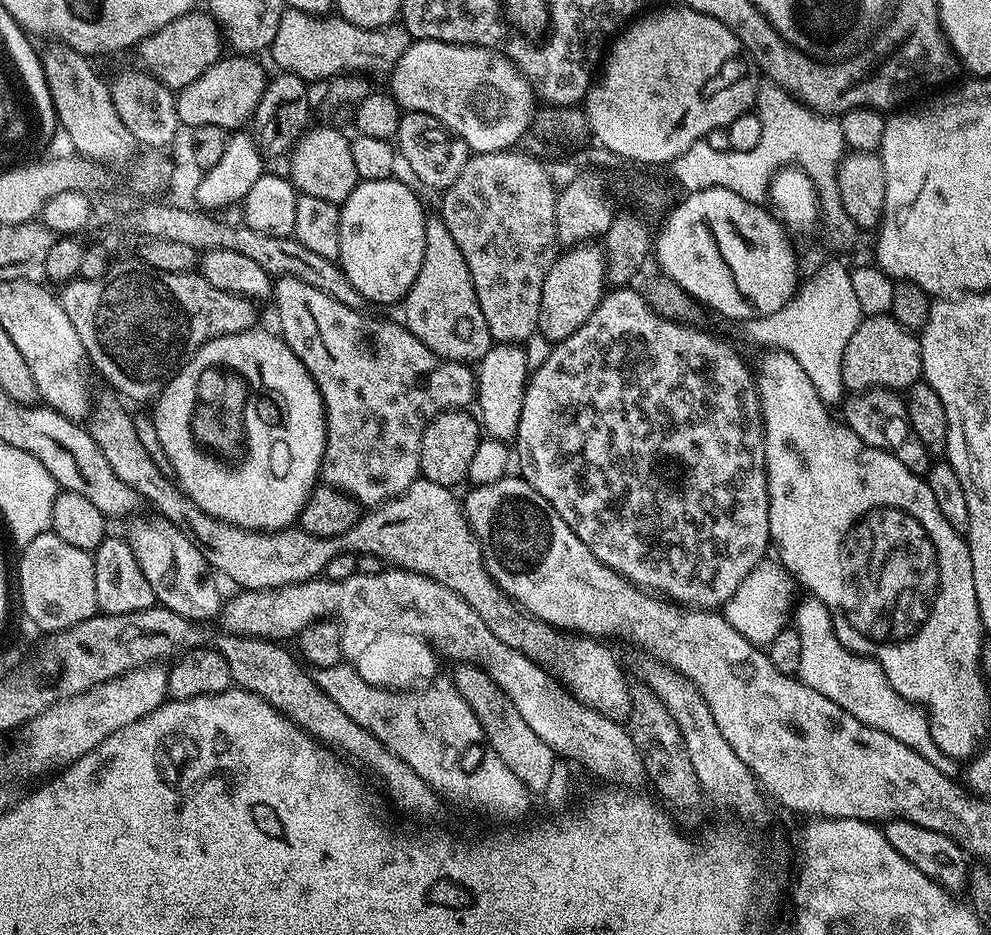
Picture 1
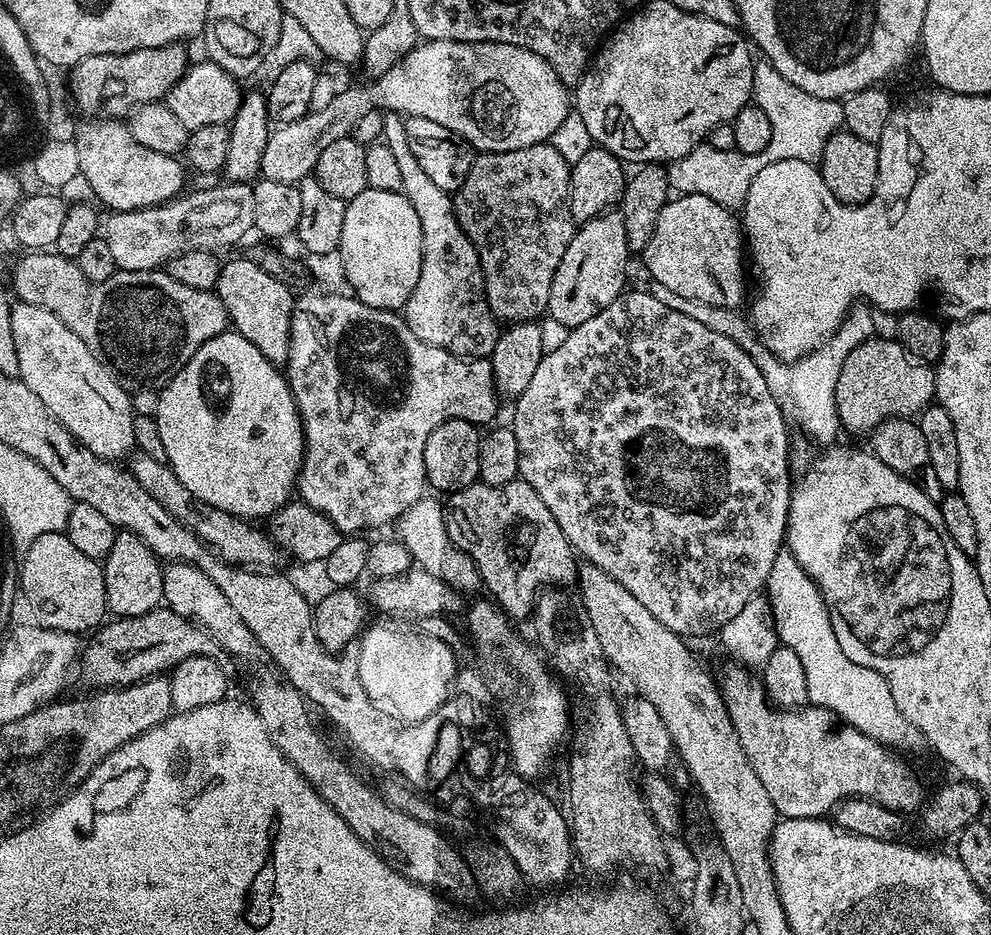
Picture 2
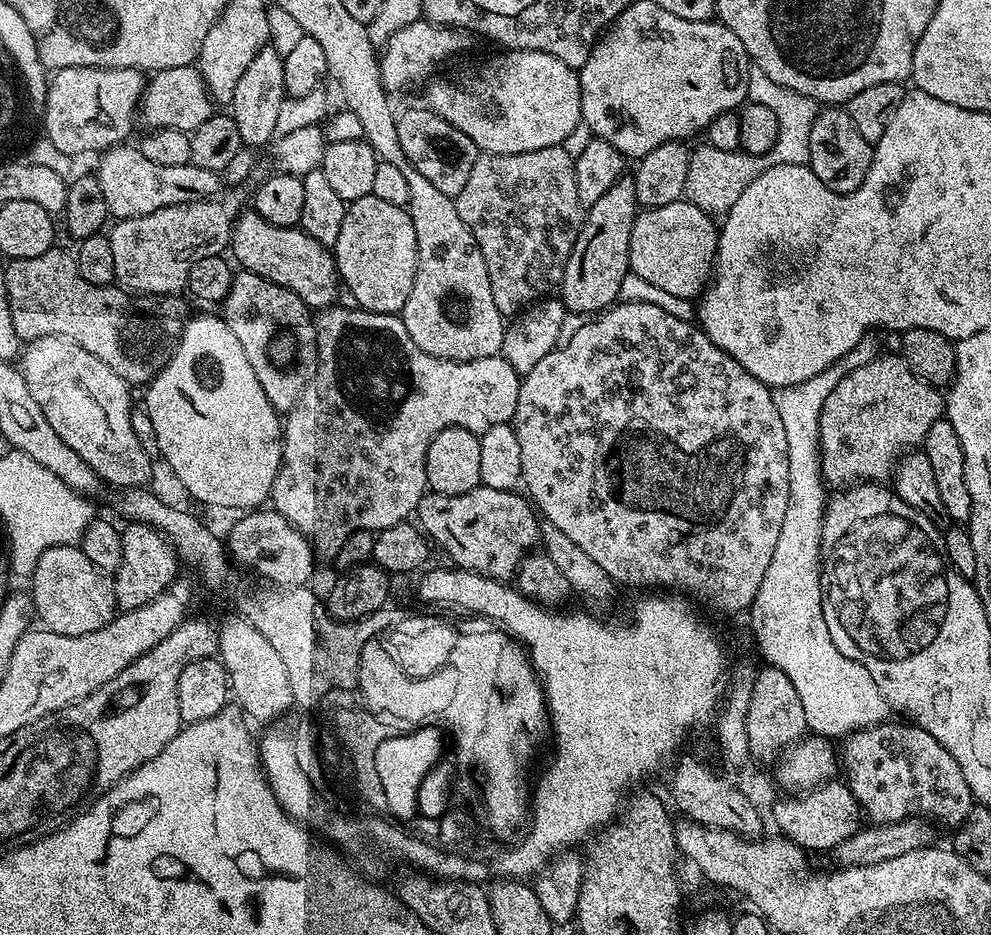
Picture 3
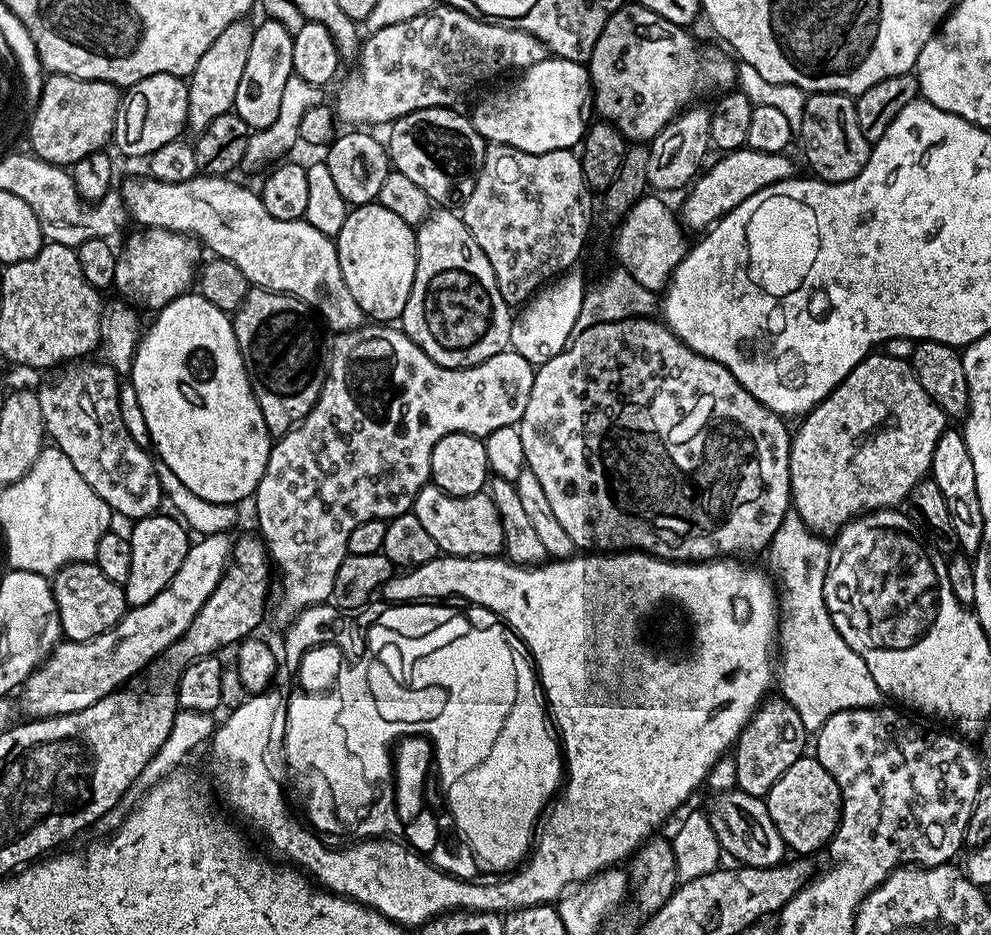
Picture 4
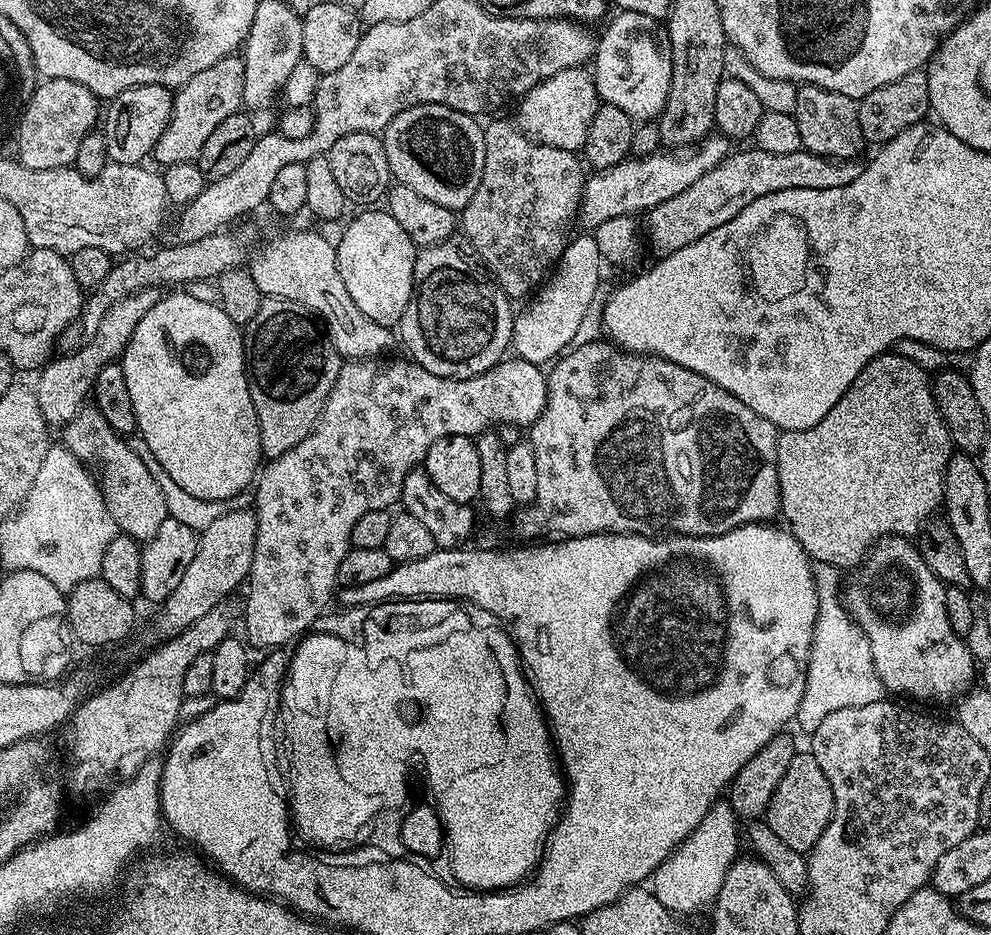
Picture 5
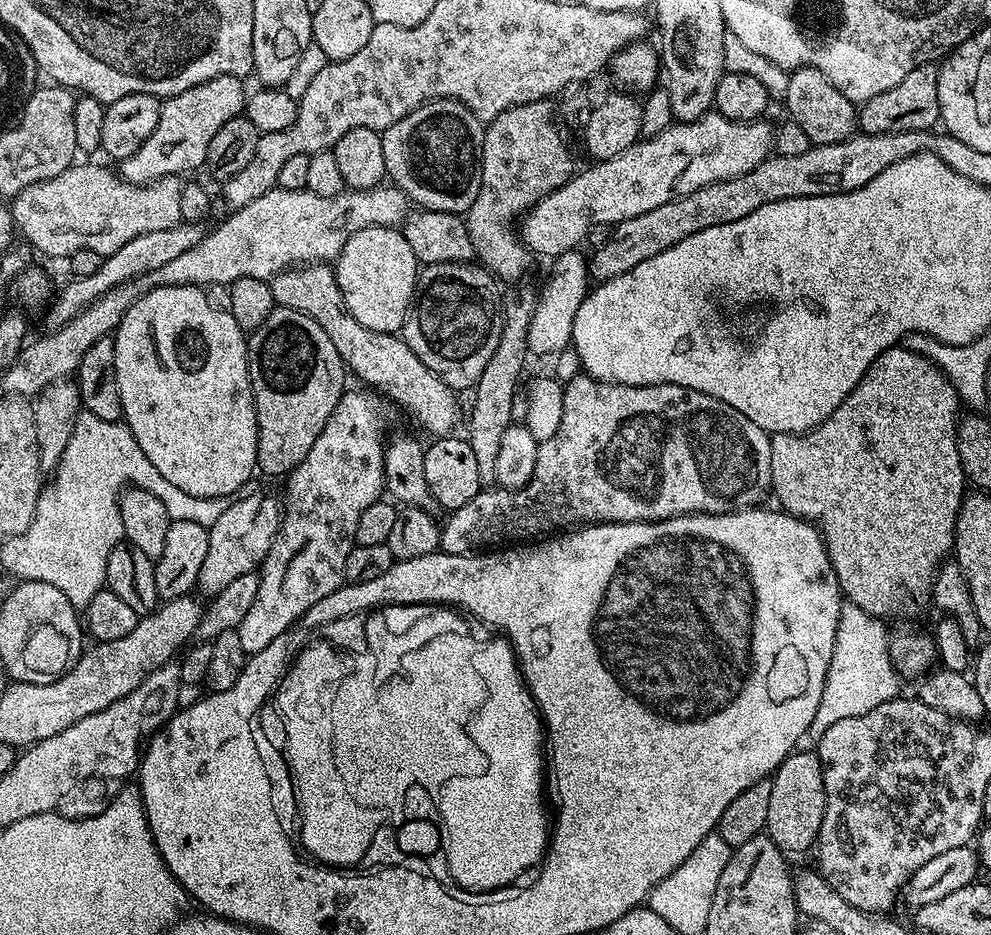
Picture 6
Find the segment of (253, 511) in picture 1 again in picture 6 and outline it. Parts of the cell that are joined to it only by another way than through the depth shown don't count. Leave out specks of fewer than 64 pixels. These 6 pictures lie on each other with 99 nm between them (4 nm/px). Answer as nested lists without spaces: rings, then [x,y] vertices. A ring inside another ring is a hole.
[[[186,284],[142,294],[116,327],[114,370],[122,394],[123,423],[142,446],[142,454],[154,462],[154,470],[194,498],[232,498],[257,471],[258,418],[248,373],[248,341],[227,307],[215,308],[204,292],[203,287]]]

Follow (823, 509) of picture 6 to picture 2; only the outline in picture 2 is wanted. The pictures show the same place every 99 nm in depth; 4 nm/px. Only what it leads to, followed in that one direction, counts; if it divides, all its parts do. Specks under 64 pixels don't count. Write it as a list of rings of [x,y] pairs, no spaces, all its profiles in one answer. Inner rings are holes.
[[[869,338],[858,345],[842,362],[842,374],[838,374],[836,387],[836,409],[840,415],[843,431],[871,433],[884,420],[896,416],[915,417],[933,403],[936,394],[936,374],[931,363],[922,361],[908,351],[899,339],[876,340]]]

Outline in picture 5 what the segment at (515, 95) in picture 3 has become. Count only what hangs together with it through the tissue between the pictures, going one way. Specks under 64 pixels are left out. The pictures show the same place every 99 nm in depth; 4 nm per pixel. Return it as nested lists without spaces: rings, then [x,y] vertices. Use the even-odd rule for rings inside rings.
[[[585,67],[567,68],[532,87],[519,101],[518,126],[525,135],[540,144],[567,152],[583,149],[587,131],[600,105],[595,77]]]

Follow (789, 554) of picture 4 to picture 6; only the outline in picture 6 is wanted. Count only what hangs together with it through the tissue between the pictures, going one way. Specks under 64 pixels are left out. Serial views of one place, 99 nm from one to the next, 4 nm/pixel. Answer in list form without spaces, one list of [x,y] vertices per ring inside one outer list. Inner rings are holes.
[[[841,603],[834,654],[830,658],[822,702],[818,702],[814,722],[810,722],[808,727],[809,741],[818,742],[822,734],[826,734],[834,722],[842,722],[842,718],[858,718],[862,714],[870,714],[874,706],[882,706],[882,702],[890,702],[901,695],[902,677],[892,665],[892,655],[888,649],[890,631],[884,624],[887,623],[879,616],[866,614],[866,610],[854,604]]]

